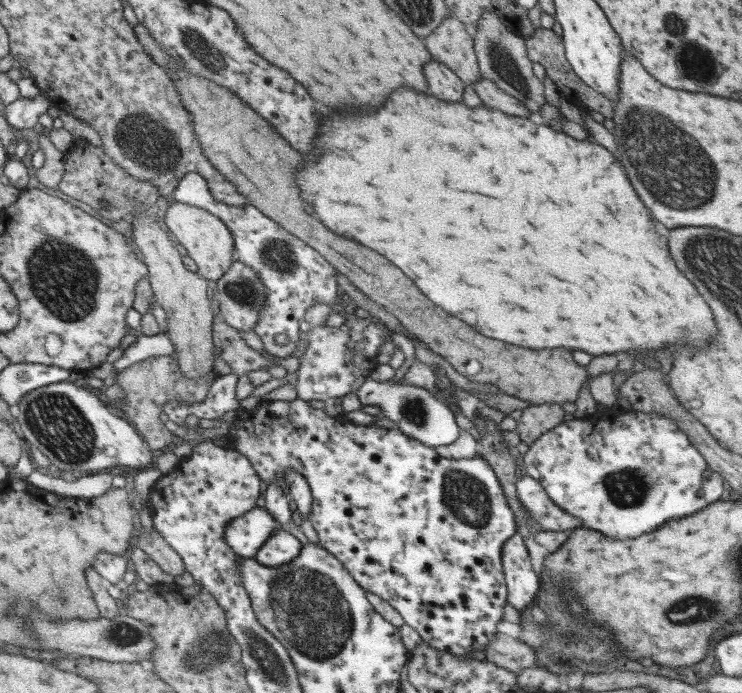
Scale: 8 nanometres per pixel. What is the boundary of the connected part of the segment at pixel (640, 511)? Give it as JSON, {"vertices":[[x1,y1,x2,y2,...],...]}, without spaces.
{"vertices":[[600,406,593,414,584,419,565,420,559,425,549,429,547,433,541,435,533,445,529,446,529,450,523,457,524,474,532,476,540,481,545,490,549,493,551,499,560,505,566,513,581,519,581,526,585,528,593,528,599,530,607,536,613,538,635,538,643,532,651,532,655,528,659,528,661,524,665,524,667,520,673,518,681,518,681,516,689,516,693,512,705,508,712,502,719,501,719,496,723,493,723,478,713,469,709,468,708,462,701,456,701,453,689,442,687,435,677,428,673,419,658,416,657,414,645,414,637,411,621,411,615,406]]}

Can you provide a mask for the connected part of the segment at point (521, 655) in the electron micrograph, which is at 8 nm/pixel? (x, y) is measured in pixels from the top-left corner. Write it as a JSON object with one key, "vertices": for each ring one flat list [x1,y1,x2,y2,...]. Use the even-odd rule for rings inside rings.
{"vertices":[[499,634,497,639,487,644,484,653,489,661,517,675,525,668,533,668,537,664,537,654,531,646,519,642,517,637,505,634]]}

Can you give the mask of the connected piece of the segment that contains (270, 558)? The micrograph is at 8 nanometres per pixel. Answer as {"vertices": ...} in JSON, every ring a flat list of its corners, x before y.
{"vertices":[[286,529,277,530,258,552,256,559,265,566,280,567,300,556,303,544]]}

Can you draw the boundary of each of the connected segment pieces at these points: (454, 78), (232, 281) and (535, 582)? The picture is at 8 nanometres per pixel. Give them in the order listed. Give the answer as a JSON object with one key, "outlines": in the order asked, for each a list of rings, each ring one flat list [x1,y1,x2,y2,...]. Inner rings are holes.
{"outlines":[[[435,60,425,68,425,74,429,76,433,96,445,102,463,102,467,84,447,64]],[[235,259,232,267,216,281,215,296,218,299,220,314,224,317,233,328,241,332,253,332,259,324,259,316,261,310,265,310,267,306,267,285,265,281,259,277,259,273,251,267]],[[516,533,515,536,512,536,512,538,504,544,503,561,504,573,508,581,508,602,518,611,530,608,542,590,542,586,539,584,542,576,537,575,537,572,533,570,529,550,527,550,527,546,525,546,525,542,523,542,523,536,519,535,519,533]]]}

